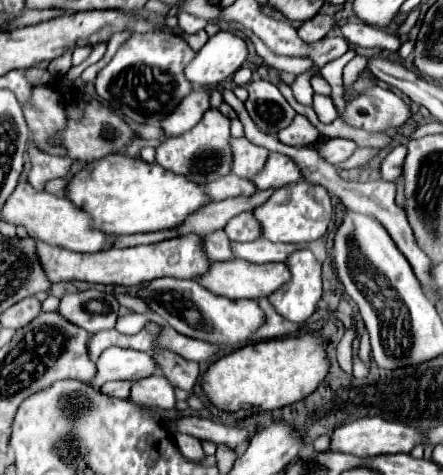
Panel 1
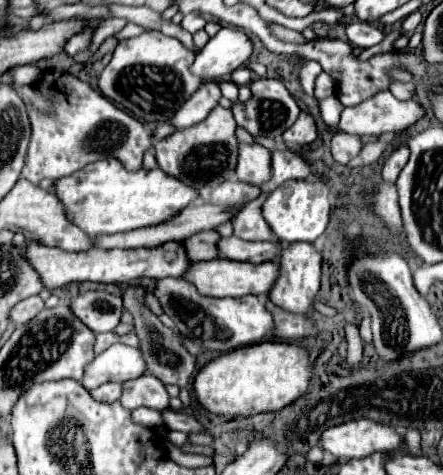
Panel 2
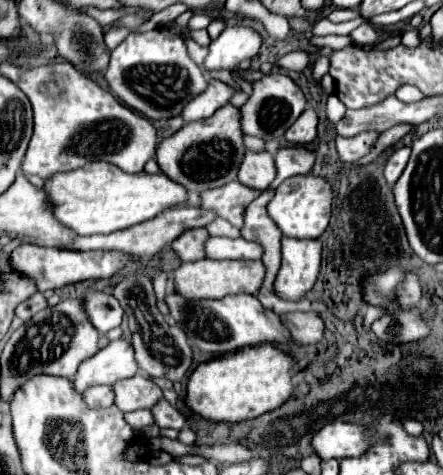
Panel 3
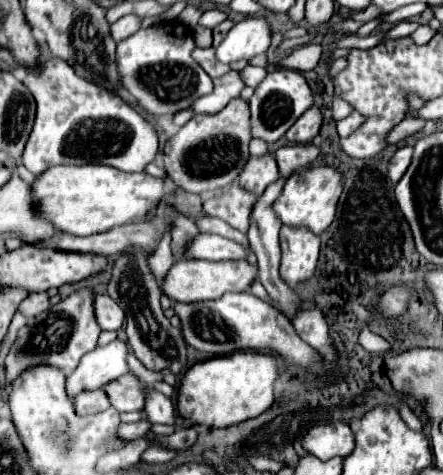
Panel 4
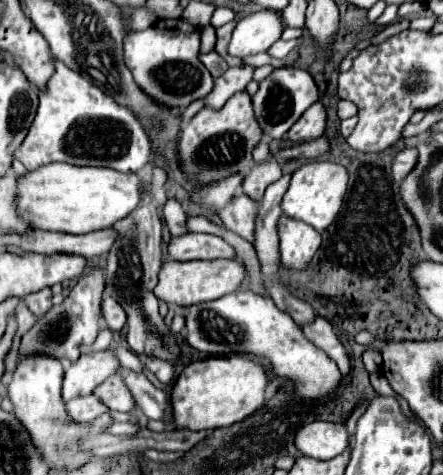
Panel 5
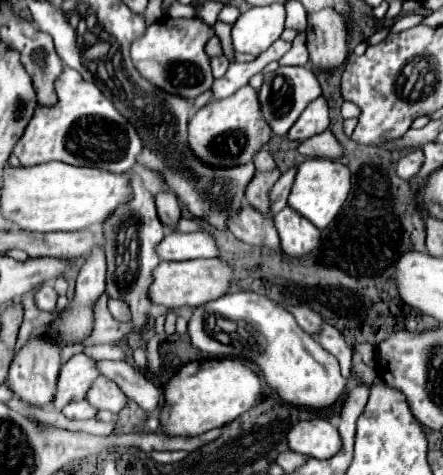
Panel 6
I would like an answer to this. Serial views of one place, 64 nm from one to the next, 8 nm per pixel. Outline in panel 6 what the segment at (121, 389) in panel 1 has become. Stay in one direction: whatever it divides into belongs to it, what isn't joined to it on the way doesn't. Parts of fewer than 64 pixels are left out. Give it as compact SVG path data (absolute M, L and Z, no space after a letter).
M80 400L80 402L68 404L68 406L62 410L62 414L64 414L66 418L70 418L70 420L84 420L84 418L94 418L96 410L94 410L86 400Z

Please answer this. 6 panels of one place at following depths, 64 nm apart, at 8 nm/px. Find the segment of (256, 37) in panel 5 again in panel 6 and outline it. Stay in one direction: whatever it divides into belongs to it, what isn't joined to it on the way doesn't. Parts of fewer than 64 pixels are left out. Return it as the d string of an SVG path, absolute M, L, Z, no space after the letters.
M284 4L256 6L240 14L232 24L232 44L236 52L246 52L252 56L262 54L274 40L280 38L284 30Z

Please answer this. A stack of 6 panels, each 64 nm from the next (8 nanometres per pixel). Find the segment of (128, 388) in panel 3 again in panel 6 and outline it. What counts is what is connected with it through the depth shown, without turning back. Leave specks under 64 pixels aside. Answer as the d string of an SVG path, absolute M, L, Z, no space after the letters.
M98 376L92 382L92 386L90 386L88 394L86 394L86 400L96 410L108 410L112 414L120 412L120 408L124 408L126 402L128 402L124 392L112 380L108 380L104 376Z

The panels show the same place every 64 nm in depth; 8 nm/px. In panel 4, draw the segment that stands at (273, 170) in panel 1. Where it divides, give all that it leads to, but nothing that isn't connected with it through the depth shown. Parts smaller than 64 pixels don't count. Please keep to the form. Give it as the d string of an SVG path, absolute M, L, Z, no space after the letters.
M294 144L294 146L282 146L276 150L276 162L280 168L280 176L288 178L292 172L306 168L316 156L320 154L320 148L314 144Z

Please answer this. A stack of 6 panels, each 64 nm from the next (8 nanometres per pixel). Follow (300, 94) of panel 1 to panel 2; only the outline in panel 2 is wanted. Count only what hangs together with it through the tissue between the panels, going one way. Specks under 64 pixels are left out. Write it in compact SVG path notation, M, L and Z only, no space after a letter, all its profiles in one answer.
M306 62L304 64L304 68L302 68L302 72L300 72L300 84L302 84L302 88L304 88L304 92L308 94L308 96L312 96L312 92L314 92L314 82L316 82L316 78L318 78L318 74L322 72L322 66L318 64L318 62Z

